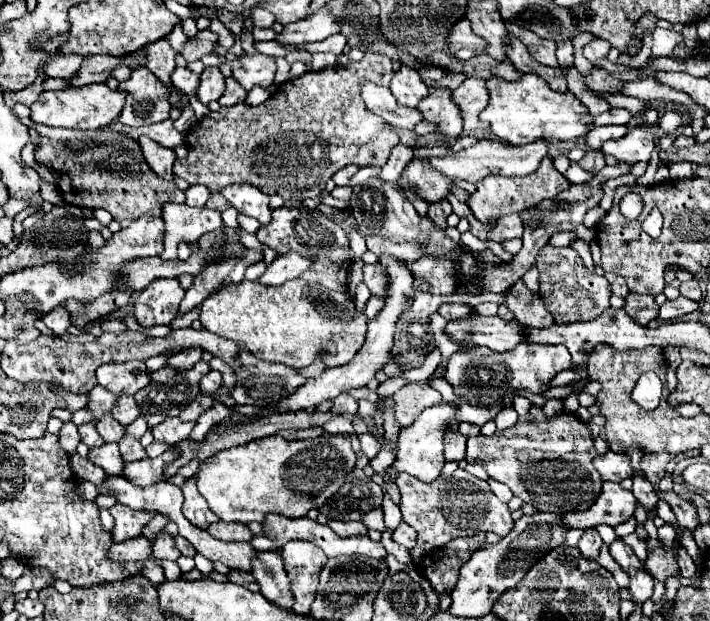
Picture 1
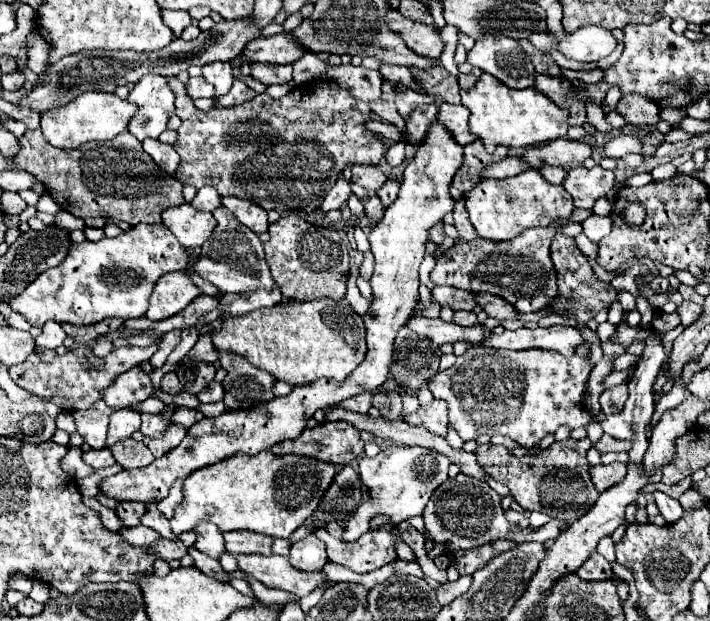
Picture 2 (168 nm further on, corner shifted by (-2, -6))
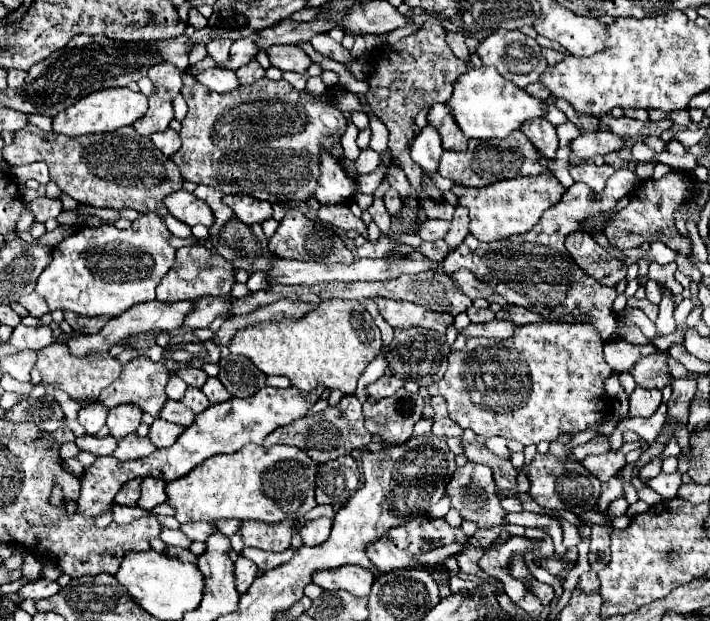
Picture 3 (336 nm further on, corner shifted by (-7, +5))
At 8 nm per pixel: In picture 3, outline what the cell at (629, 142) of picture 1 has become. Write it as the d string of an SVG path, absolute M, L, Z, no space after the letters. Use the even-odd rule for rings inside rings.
M636 143L636 145L632 147L632 155L634 155L636 161L650 161L652 155L654 155L654 151L652 151L650 147L646 147L644 143Z

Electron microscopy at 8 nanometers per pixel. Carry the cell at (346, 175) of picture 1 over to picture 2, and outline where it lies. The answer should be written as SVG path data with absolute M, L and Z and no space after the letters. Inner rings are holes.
M353 166L351 172L353 172L353 178L351 178L353 184L359 184L371 190L377 190L383 184L383 180L387 180L387 176L381 172L379 166Z

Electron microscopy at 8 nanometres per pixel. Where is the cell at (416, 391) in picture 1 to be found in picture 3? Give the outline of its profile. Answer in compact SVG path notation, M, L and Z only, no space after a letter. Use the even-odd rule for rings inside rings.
M432 397L430 405L434 407L432 433L438 435L438 437L462 437L464 429L460 425L456 425L446 413L446 399L444 397Z

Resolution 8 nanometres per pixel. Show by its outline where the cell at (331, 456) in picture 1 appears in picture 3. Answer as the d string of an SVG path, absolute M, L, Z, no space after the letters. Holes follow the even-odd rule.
M246 445L230 455L214 455L184 477L166 483L166 501L176 509L180 523L220 519L284 521L286 517L296 521L316 507L316 469L318 465L298 447L278 445L264 449L260 445Z

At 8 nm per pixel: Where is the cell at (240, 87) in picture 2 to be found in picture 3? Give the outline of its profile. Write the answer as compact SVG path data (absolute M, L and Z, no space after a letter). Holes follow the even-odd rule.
M254 59L254 61L250 61L248 65L244 65L242 69L238 69L236 73L238 73L238 79L242 81L242 85L250 85L250 81L262 79L266 71L264 71L264 69L260 67L260 63Z

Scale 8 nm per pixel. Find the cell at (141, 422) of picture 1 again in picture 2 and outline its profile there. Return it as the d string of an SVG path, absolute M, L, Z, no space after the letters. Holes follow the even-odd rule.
M141 414L141 420L143 420L141 432L147 438L159 438L165 432L165 428L169 426L169 422L161 420L159 414Z

